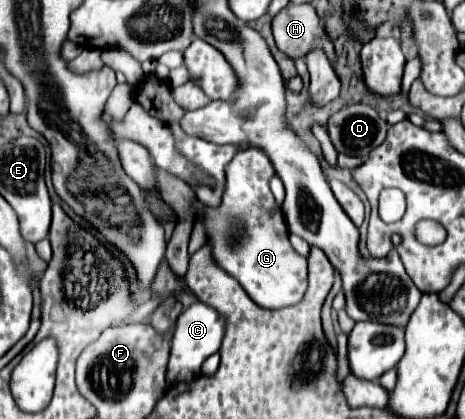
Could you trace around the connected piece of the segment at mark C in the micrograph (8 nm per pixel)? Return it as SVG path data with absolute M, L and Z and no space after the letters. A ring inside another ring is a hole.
M193 303L189 305L177 319L175 331L171 337L171 355L167 363L166 383L167 386L182 382L191 381L193 377L199 375L199 365L213 353L219 351L221 339L225 333L225 319L211 309L205 303Z

